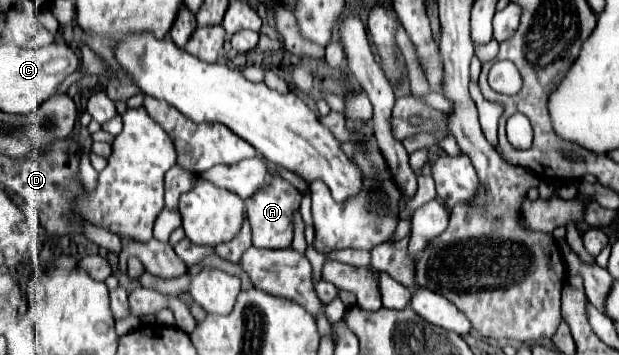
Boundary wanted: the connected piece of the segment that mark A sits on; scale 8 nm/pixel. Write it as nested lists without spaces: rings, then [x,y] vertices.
[[[271,176],[267,188],[261,188],[253,200],[245,200],[247,218],[253,230],[253,246],[257,248],[287,248],[293,240],[293,210],[299,208],[299,190],[283,180],[281,176]]]

